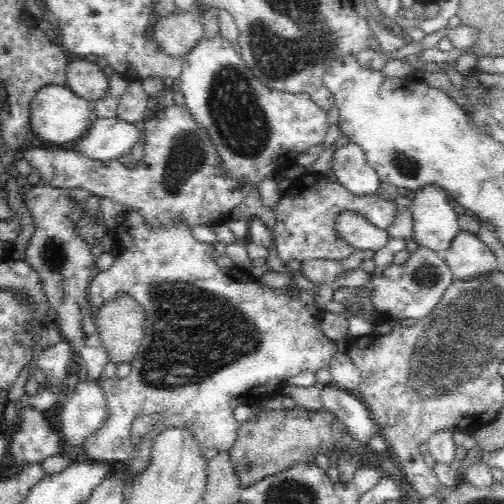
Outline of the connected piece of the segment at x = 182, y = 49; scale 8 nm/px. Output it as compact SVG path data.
M180 9L158 18L152 35L158 47L172 57L186 56L203 36L202 14Z

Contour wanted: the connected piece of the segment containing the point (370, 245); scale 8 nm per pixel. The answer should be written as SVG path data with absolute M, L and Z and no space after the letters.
M342 212L333 220L333 227L338 236L358 250L380 250L389 239L387 231L369 223L364 216L356 212Z

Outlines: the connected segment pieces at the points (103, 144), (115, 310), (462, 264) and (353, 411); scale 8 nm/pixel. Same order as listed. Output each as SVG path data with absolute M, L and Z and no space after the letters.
M118 117L94 118L90 130L76 142L72 150L100 162L119 160L122 154L129 153L138 142L140 132L137 127Z
M118 292L112 300L104 302L100 308L94 310L94 322L99 339L110 361L119 365L122 362L129 363L136 356L144 336L145 320L144 309L132 296L124 292Z
M460 231L444 259L455 280L468 281L476 274L496 271L496 257L476 234Z
M330 384L320 388L323 409L334 413L346 425L350 436L367 444L378 430L360 397Z

